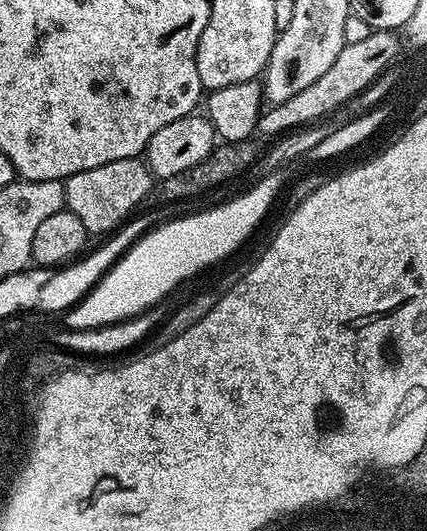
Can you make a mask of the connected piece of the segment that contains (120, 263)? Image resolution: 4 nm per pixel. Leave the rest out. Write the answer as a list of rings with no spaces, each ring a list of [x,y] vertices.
[[[259,183],[239,195],[240,202],[232,203],[224,210],[213,210],[213,214],[209,215],[202,215],[198,210],[186,219],[173,219],[162,227],[157,225],[146,231],[81,300],[81,309],[75,309],[75,313],[64,312],[64,326],[73,323],[68,329],[70,332],[95,330],[144,316],[146,311],[156,308],[156,303],[168,291],[175,290],[184,279],[191,278],[196,271],[231,254],[240,243],[248,239],[276,202],[276,193],[265,183]]]

